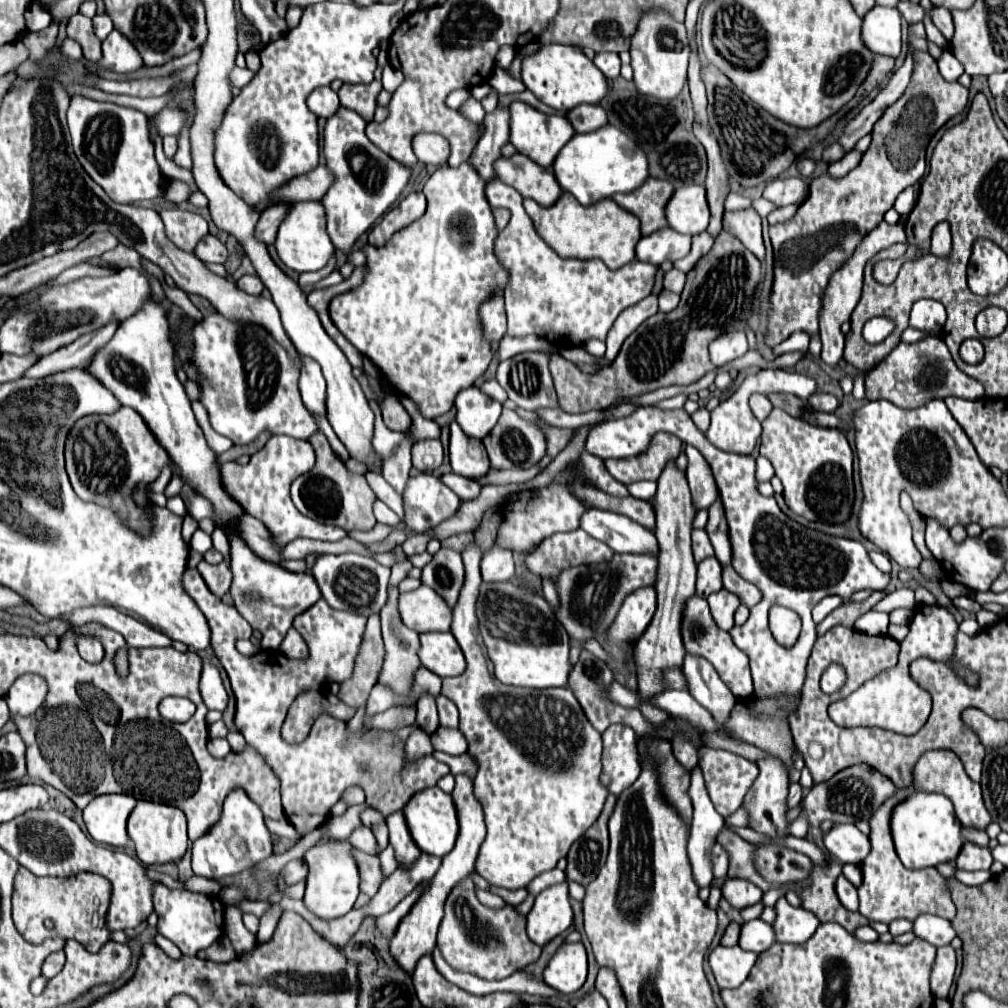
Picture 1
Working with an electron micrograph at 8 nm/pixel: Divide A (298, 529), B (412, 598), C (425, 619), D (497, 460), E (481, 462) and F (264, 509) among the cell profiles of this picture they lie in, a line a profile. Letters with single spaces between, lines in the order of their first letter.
A F
B C
D
E

